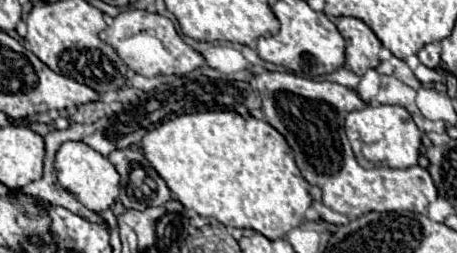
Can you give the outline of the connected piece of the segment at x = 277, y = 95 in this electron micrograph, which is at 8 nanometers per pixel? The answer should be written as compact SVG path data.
M275 71L255 75L253 85L263 99L261 107L267 123L285 137L295 153L295 163L301 175L309 185L317 185L323 191L323 205L331 211L347 215L351 221L371 211L415 211L427 215L427 205L437 199L437 189L427 169L419 165L415 165L413 171L391 167L363 169L355 161L343 123L351 111L367 105L357 91L331 81L313 81L293 73Z

